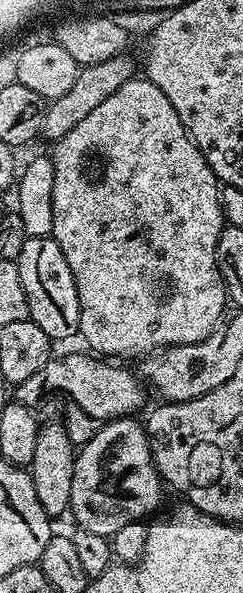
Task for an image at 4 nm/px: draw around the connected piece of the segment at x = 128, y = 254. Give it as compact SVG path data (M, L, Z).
M134 76L130 78L128 82L124 82L114 94L107 96L107 100L103 100L103 104L91 108L91 112L87 112L87 116L83 116L83 120L79 120L79 124L75 124L62 138L56 139L54 146L57 147L51 151L53 167L55 168L55 188L53 189L53 232L51 236L59 244L59 248L63 248L63 256L67 256L67 264L75 276L75 288L79 292L79 308L81 309L81 328L79 334L80 337L85 337L86 344L90 346L86 347L88 347L90 351L96 352L101 356L113 356L109 354L137 354L136 356L148 356L158 350L165 349L166 346L182 346L183 344L191 344L192 342L201 342L205 339L218 323L222 321L223 315L226 313L225 306L227 307L225 285L221 283L221 272L217 268L217 245L219 244L219 236L223 229L221 192L217 177L214 176L213 170L207 164L203 152L199 152L199 148L189 138L189 134L183 128L183 124L179 120L179 112L175 112L175 108L171 108L171 100L167 100L167 96L163 96L163 92L159 92L159 88L155 88L155 84L149 81L148 78L144 76Z

